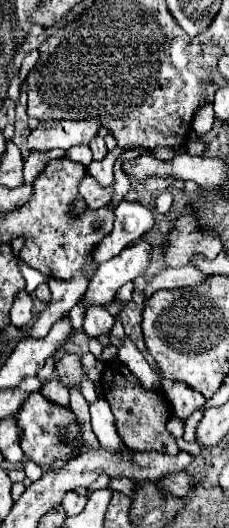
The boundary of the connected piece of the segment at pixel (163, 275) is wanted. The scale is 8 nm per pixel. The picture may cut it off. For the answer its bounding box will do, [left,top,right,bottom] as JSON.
[145,265,203,295]

